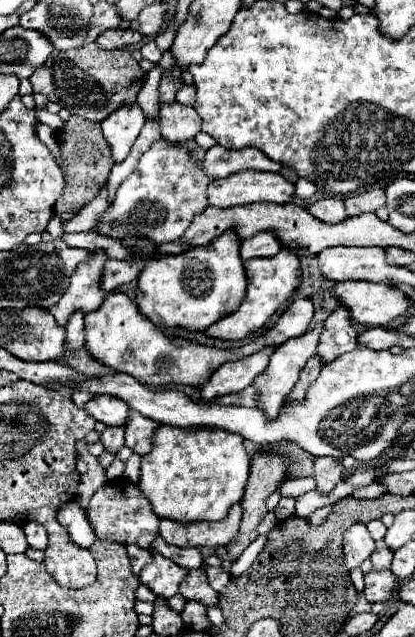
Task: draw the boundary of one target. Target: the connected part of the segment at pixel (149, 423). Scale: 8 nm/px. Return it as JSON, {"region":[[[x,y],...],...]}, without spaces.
{"region":[[[131,410],[125,426],[125,446],[129,446],[137,454],[151,452],[151,434],[159,426],[159,422],[141,416],[139,412]]]}

